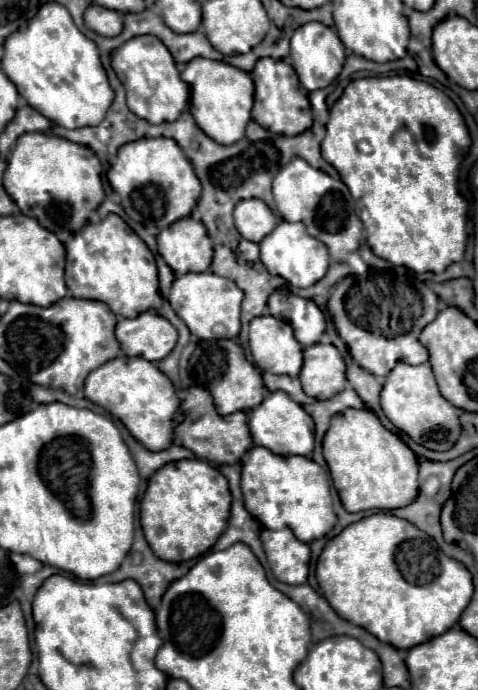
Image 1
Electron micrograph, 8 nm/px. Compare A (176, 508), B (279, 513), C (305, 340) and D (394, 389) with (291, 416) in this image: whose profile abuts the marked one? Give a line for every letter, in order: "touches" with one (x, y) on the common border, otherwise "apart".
A: apart
B: touches (279, 453)
C: apart
D: apart

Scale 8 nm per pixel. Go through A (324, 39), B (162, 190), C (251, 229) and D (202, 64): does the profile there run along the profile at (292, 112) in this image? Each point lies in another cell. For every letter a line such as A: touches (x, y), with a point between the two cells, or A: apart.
A: touches (296, 75)
B: apart
C: apart
D: touches (253, 95)

